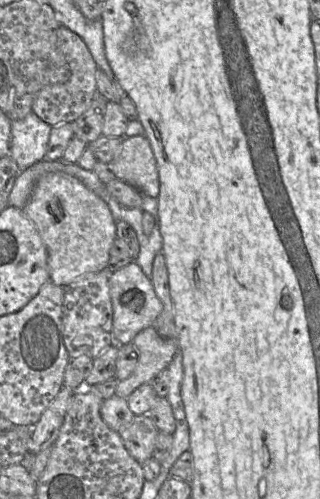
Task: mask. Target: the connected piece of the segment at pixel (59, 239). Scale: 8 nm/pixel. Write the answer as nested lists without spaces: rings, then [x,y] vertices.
[[[64,173],[42,176],[23,211],[33,222],[46,245],[50,282],[57,286],[67,286],[88,274],[107,271],[110,250],[117,238],[116,222],[107,203],[78,179]]]

